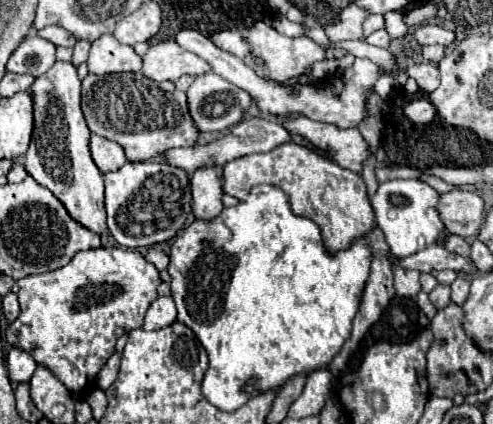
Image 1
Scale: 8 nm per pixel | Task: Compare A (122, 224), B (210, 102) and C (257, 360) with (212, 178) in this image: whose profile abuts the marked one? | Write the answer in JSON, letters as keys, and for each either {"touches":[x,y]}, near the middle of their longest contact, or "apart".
{"A":{"touches":[191,196]},"B":"apart","C":{"touches":[209,220]}}

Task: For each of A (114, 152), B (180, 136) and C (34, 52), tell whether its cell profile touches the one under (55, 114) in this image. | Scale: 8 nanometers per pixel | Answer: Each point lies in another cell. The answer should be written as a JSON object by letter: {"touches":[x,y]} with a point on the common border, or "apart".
{"A":{"touches":[91,155]},"B":{"touches":[81,109]},"C":{"touches":[46,71]}}

